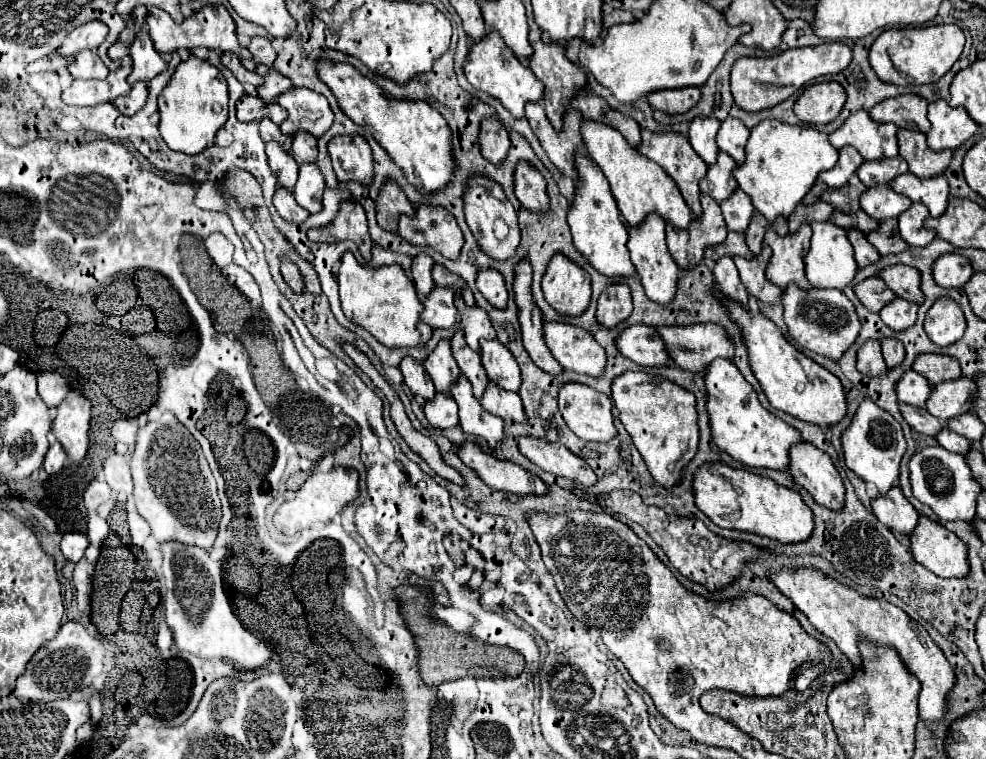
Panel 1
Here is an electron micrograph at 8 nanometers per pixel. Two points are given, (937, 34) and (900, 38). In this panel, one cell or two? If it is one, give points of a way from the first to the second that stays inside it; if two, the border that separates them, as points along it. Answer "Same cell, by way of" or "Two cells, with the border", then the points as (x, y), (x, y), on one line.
Same cell, by way of (919, 37)

